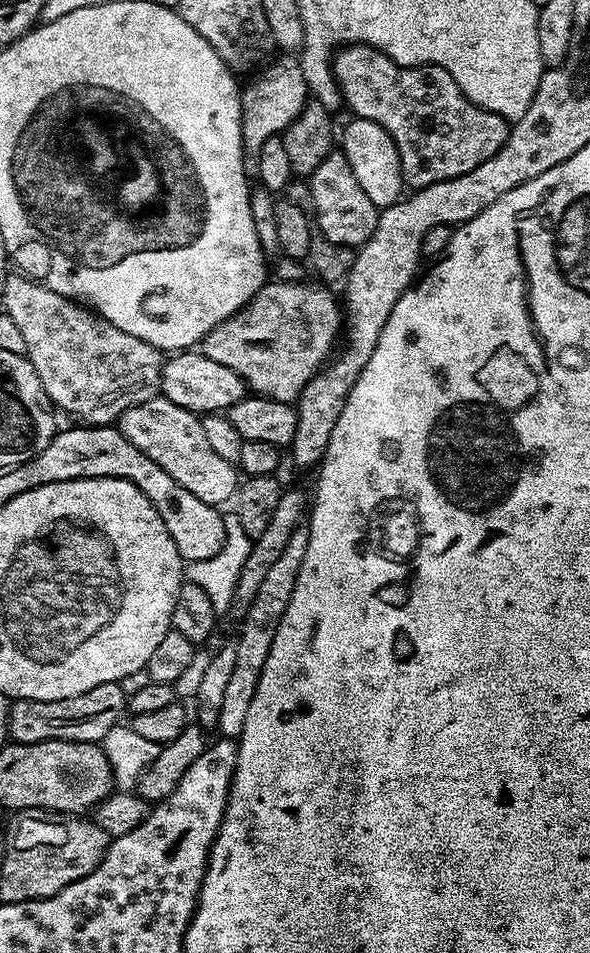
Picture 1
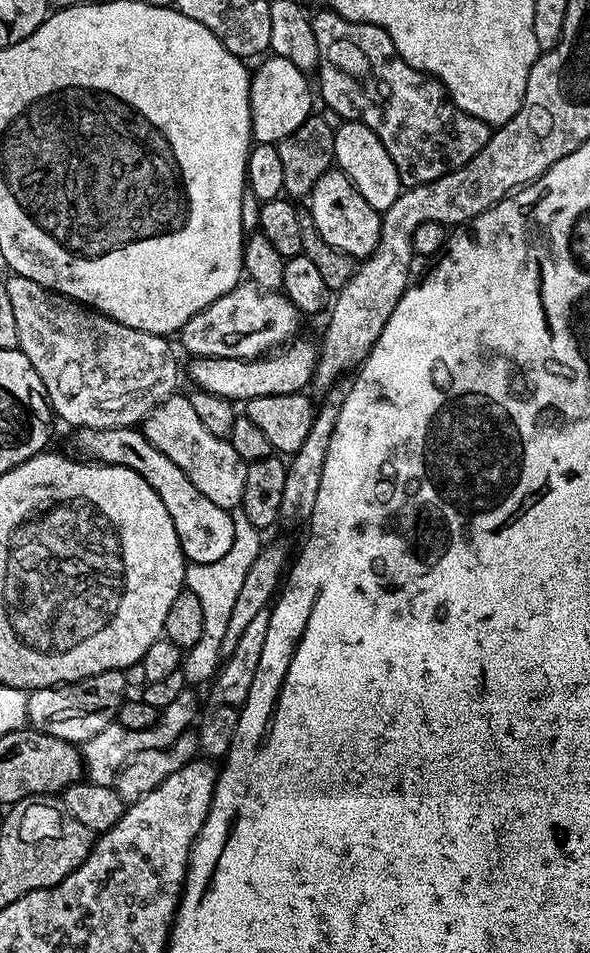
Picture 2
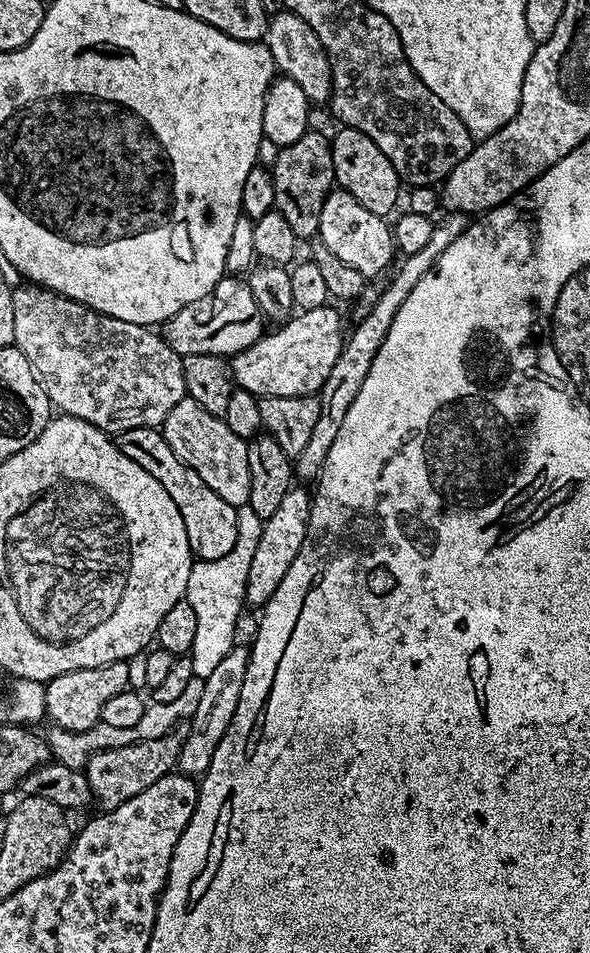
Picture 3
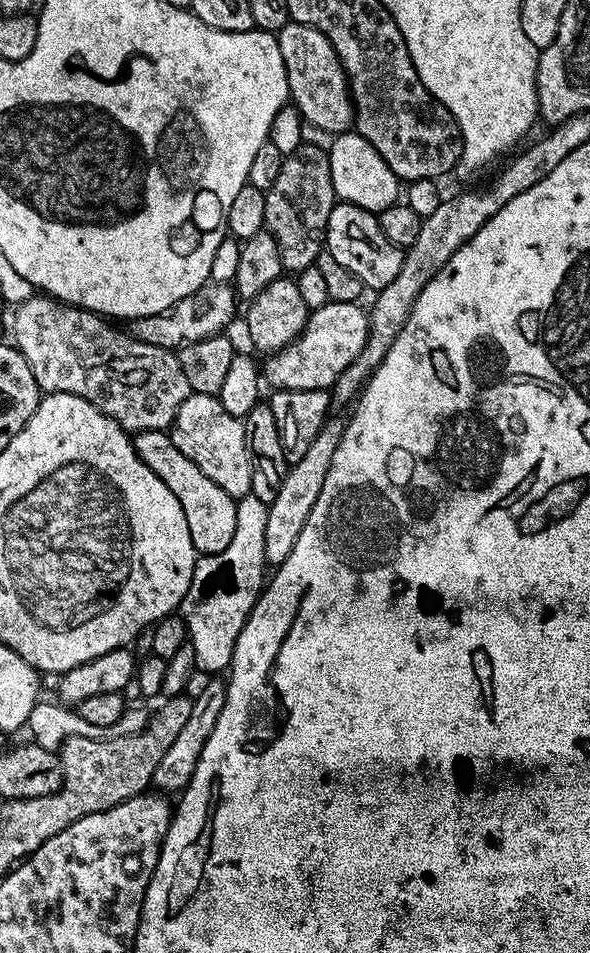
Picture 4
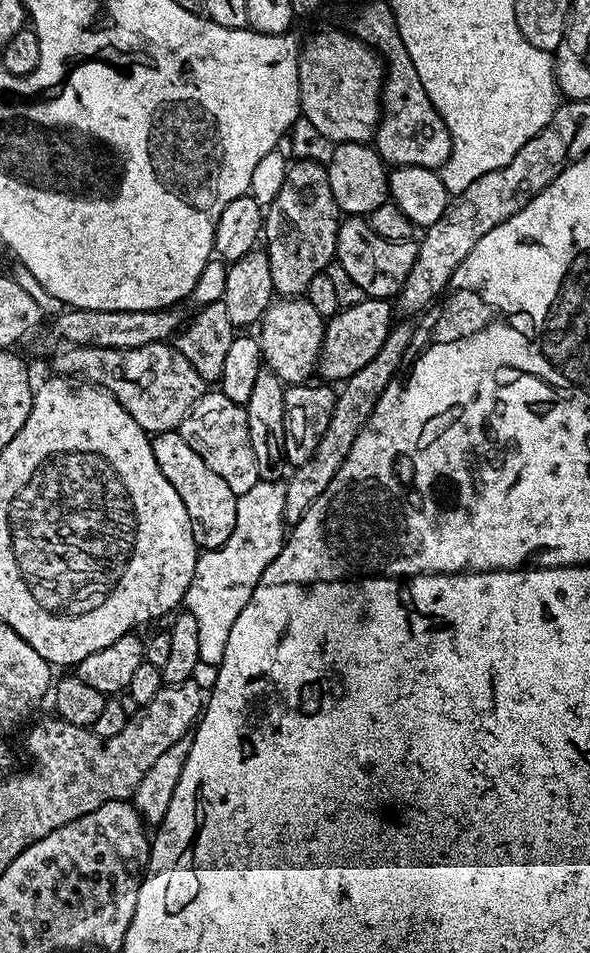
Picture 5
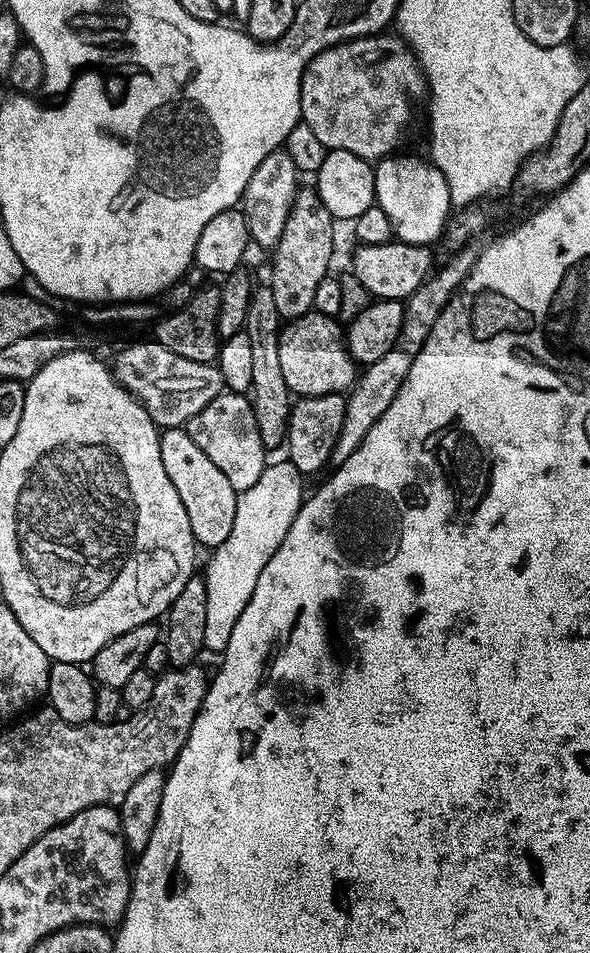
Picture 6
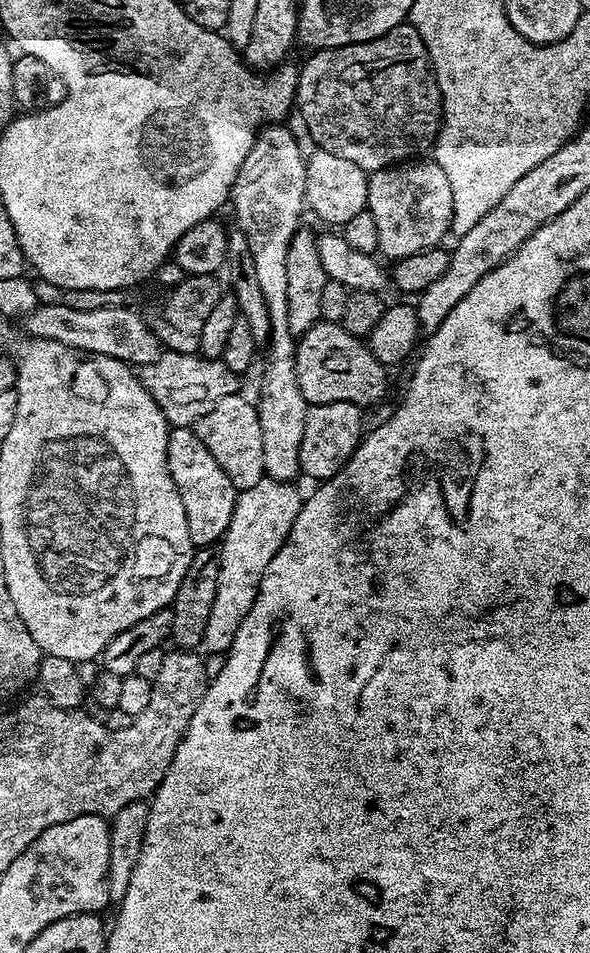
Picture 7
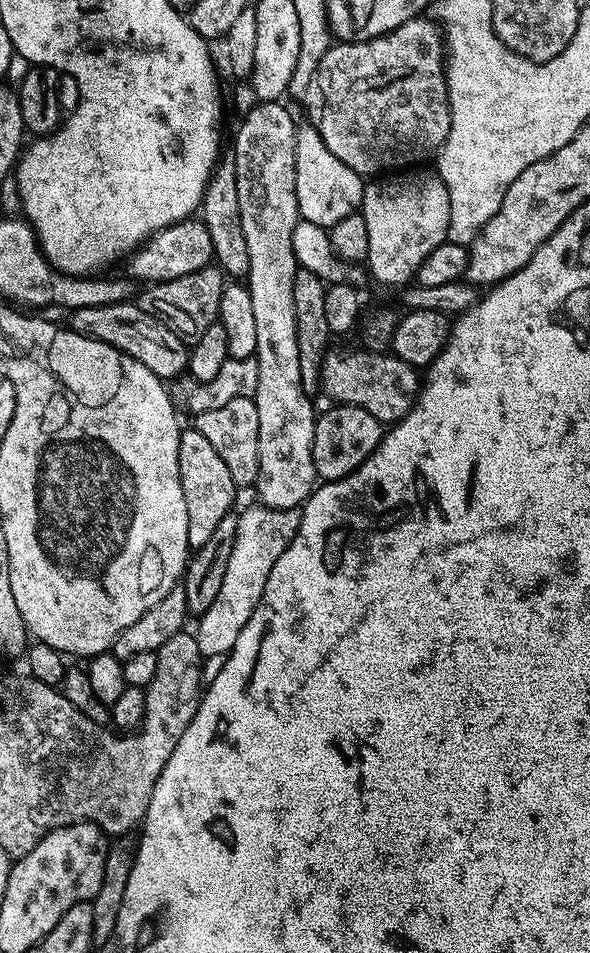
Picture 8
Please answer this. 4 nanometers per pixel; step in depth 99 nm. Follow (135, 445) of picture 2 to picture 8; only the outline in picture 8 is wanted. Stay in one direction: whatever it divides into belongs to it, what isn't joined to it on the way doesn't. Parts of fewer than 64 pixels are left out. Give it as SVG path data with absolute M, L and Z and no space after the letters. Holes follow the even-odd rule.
M188 426L180 433L178 442L178 474L182 482L182 494L186 498L186 538L189 549L206 546L210 533L218 527L218 522L233 511L238 486L226 470L226 462L214 450L214 445L194 426Z

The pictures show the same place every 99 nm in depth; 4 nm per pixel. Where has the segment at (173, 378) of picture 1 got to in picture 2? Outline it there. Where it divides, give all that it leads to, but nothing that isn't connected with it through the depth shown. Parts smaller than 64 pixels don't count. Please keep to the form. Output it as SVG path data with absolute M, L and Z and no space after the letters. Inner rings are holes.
M293 339L283 350L273 351L254 360L198 356L191 361L188 376L196 383L193 385L199 391L218 394L218 398L226 398L233 402L262 398L262 394L304 392L313 383L318 348L315 343L300 339Z

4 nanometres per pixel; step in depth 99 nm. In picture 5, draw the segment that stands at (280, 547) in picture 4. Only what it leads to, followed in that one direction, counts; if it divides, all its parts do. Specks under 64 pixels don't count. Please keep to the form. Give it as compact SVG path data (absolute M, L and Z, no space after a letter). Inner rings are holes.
M395 323L386 334L386 342L382 342L378 354L374 354L374 358L370 358L370 362L366 362L366 366L362 366L358 374L343 381L342 387L336 394L334 414L330 414L330 426L326 426L326 434L322 434L322 442L318 442L318 450L314 450L314 454L310 454L306 462L295 465L291 469L292 477L287 477L285 525L297 524L306 514L306 510L310 510L318 494L322 494L322 490L326 490L326 486L334 482L334 474L342 470L342 462L346 462L346 454L350 454L350 446L354 446L354 438L358 438L360 431L368 425L374 406L378 406L378 398L382 398L382 390L386 390L386 386L399 373L400 366L404 362L414 331L413 325L408 324L411 323Z

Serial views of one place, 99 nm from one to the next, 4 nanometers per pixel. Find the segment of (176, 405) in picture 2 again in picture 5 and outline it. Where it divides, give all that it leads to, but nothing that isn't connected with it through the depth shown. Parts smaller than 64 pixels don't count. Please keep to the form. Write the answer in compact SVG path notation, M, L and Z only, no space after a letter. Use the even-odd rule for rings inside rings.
M219 390L205 391L202 398L186 414L178 429L182 438L186 438L186 446L234 490L236 497L246 494L250 486L260 479L258 466L254 462L254 446L250 446L250 426L246 422L246 410L243 404L230 402L226 394Z

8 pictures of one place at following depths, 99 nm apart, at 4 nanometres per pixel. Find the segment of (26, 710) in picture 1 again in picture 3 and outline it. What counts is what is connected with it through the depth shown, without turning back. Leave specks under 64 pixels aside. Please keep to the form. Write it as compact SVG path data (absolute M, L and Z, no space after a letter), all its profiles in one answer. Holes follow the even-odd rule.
M119 660L106 666L98 666L90 670L74 670L70 674L58 674L58 678L44 684L46 704L44 711L53 725L65 728L70 732L90 730L101 721L102 708L110 698L128 690L128 662Z

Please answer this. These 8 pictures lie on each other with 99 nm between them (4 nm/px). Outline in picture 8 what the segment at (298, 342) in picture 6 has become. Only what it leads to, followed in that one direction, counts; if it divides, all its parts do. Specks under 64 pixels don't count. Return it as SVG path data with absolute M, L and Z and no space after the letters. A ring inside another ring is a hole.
M331 347L324 355L320 368L321 391L335 403L352 404L378 418L380 423L391 426L416 404L422 387L421 377L411 364L402 362L395 354L350 350Z

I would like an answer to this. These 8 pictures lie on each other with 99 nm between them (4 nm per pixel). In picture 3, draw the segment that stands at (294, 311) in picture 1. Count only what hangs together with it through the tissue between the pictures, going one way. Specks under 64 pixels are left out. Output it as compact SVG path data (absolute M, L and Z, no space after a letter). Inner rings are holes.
M236 274L225 275L210 294L198 298L198 302L182 306L178 314L165 320L162 325L164 340L170 350L177 352L181 358L190 354L214 354L231 358L237 352L246 350L246 346L253 344L265 331L265 317L260 315L254 294L250 294L247 279Z

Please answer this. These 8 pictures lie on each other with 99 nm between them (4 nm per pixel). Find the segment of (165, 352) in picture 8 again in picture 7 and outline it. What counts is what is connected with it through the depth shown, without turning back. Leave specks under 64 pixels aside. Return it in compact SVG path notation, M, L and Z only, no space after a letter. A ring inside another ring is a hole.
M71 303L41 304L22 318L23 331L34 338L62 342L62 346L77 348L80 352L93 352L118 358L124 364L143 366L158 359L162 345L154 330L146 326L143 315L132 308L71 308Z

